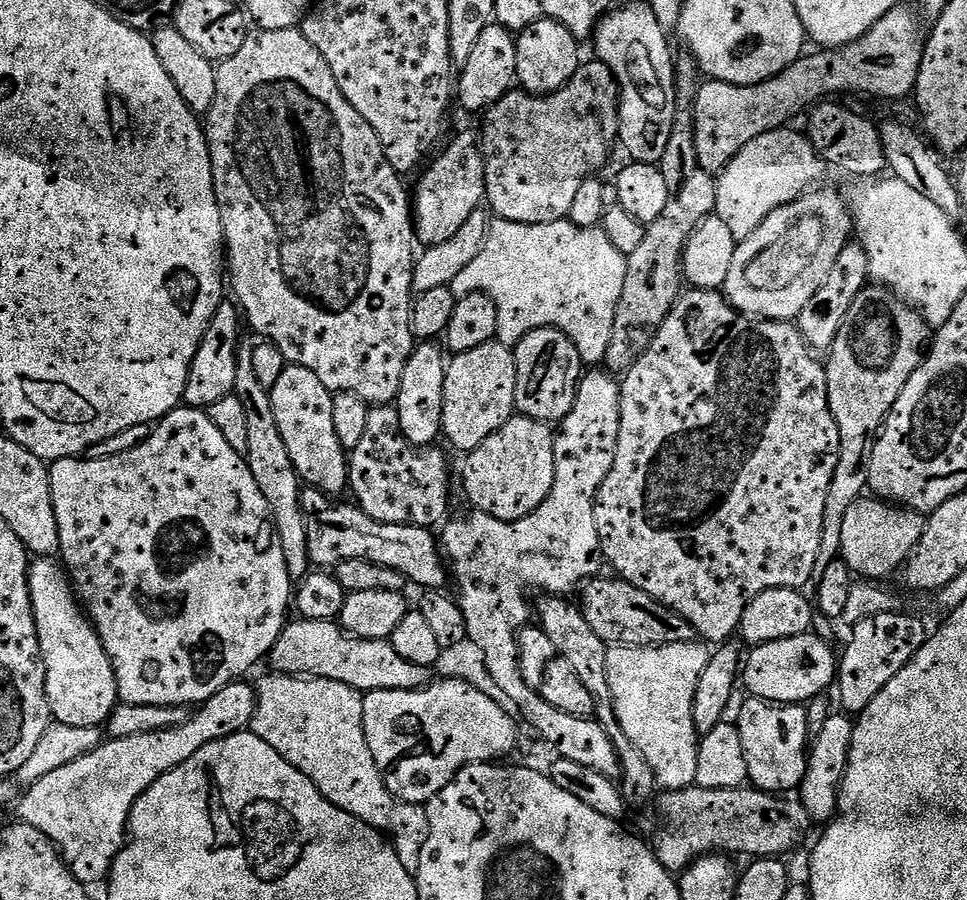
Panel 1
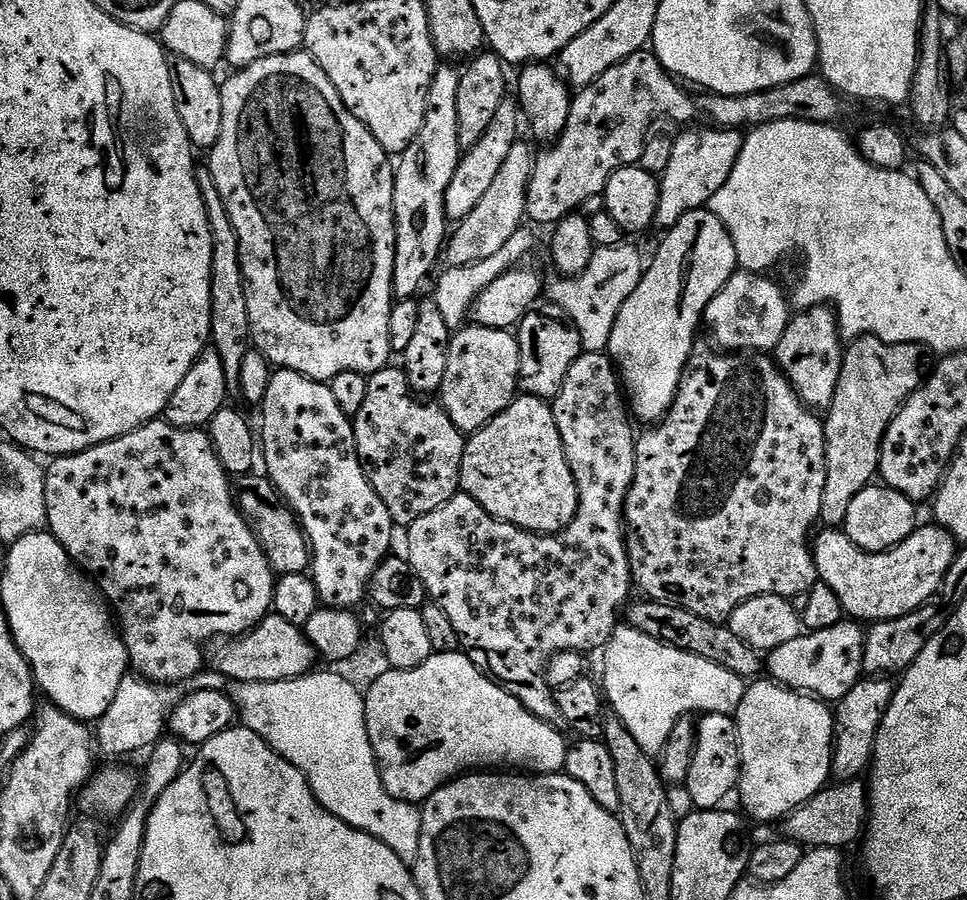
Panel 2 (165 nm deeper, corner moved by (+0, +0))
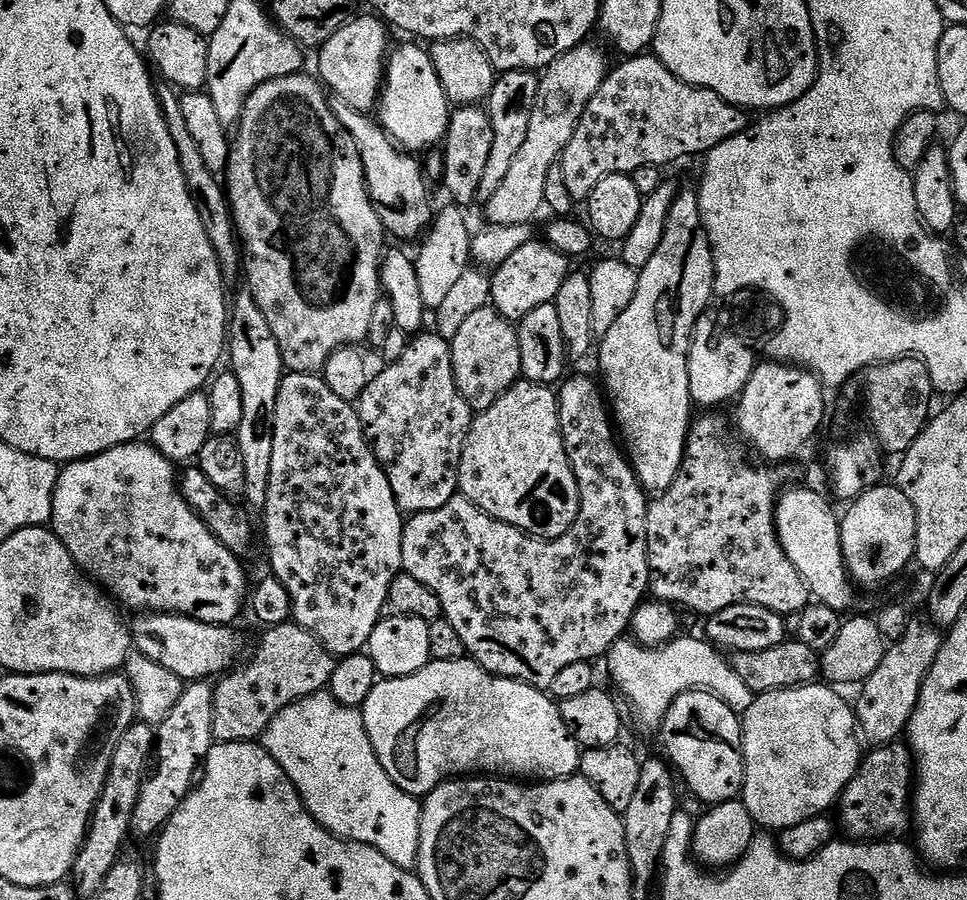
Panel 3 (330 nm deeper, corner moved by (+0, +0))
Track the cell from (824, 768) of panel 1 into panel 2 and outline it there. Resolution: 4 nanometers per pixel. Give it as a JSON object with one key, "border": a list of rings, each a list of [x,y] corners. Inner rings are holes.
{"border":[[[861,678],[835,705],[836,734],[832,745],[832,774],[837,781],[860,780],[869,771],[878,726],[892,701],[894,684],[890,681],[888,678]]]}

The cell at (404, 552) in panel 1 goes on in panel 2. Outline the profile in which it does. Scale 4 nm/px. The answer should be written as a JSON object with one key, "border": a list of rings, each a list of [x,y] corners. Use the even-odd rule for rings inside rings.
{"border":[[[256,475],[242,476],[235,481],[234,499],[237,508],[258,538],[258,542],[264,551],[264,557],[267,558],[268,565],[272,567],[273,573],[280,576],[307,573],[310,568],[310,549],[308,538],[300,526],[300,521],[292,513],[291,508],[287,506],[276,508],[278,493],[272,481],[268,479],[267,475]]]}

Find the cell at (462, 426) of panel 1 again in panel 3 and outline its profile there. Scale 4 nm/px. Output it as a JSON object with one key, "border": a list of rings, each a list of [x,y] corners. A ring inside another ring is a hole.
{"border":[[[489,306],[474,310],[466,322],[462,322],[452,345],[452,373],[462,398],[472,407],[473,413],[485,412],[506,390],[521,379],[520,333],[513,321]]]}

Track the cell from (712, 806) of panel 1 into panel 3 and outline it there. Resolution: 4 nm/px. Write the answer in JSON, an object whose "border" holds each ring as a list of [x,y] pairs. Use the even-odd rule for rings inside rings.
{"border":[[[904,742],[876,746],[871,751],[839,798],[840,820],[849,841],[896,842],[914,824],[914,753]]]}

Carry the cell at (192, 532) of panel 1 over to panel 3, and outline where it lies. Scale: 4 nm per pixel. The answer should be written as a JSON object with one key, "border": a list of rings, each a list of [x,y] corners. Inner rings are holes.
{"border":[[[133,442],[114,446],[97,456],[91,456],[85,460],[74,460],[63,465],[54,490],[50,528],[66,546],[66,550],[74,558],[74,562],[79,566],[80,571],[95,581],[113,601],[119,602],[121,600],[126,607],[133,608],[136,614],[171,612],[178,616],[189,616],[198,622],[228,626],[233,623],[232,619],[239,614],[240,607],[243,604],[245,607],[246,593],[249,591],[250,584],[248,586],[248,580],[244,577],[244,568],[240,565],[243,564],[241,557],[234,555],[230,550],[226,550],[226,546],[222,546],[222,542],[218,542],[218,538],[214,538],[214,534],[210,534],[210,530],[198,518],[198,514],[194,514],[194,510],[180,493],[177,465],[168,460],[159,450],[153,448],[151,443]]]}

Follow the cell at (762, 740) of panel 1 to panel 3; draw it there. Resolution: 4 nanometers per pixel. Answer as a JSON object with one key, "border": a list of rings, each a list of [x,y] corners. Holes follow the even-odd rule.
{"border":[[[817,682],[815,684],[803,684],[800,688],[783,688],[782,690],[774,690],[773,692],[761,692],[750,706],[750,710],[742,713],[742,723],[744,725],[744,790],[742,799],[744,805],[752,811],[752,816],[761,829],[783,830],[790,826],[798,826],[798,822],[806,822],[815,816],[825,815],[829,811],[827,808],[831,804],[833,807],[839,801],[848,783],[859,772],[862,763],[862,751],[860,752],[862,740],[858,735],[856,714],[853,705],[851,703],[847,704],[835,691],[839,692],[835,687],[829,686],[827,683]]]}

